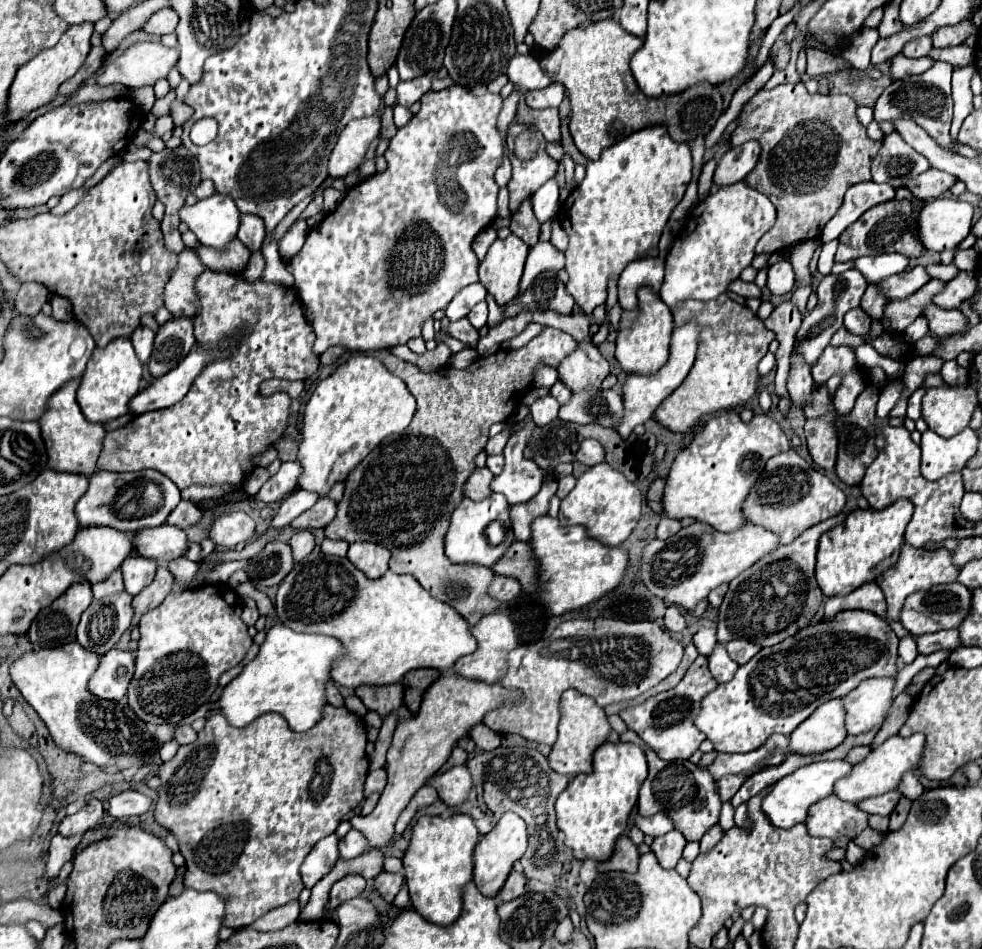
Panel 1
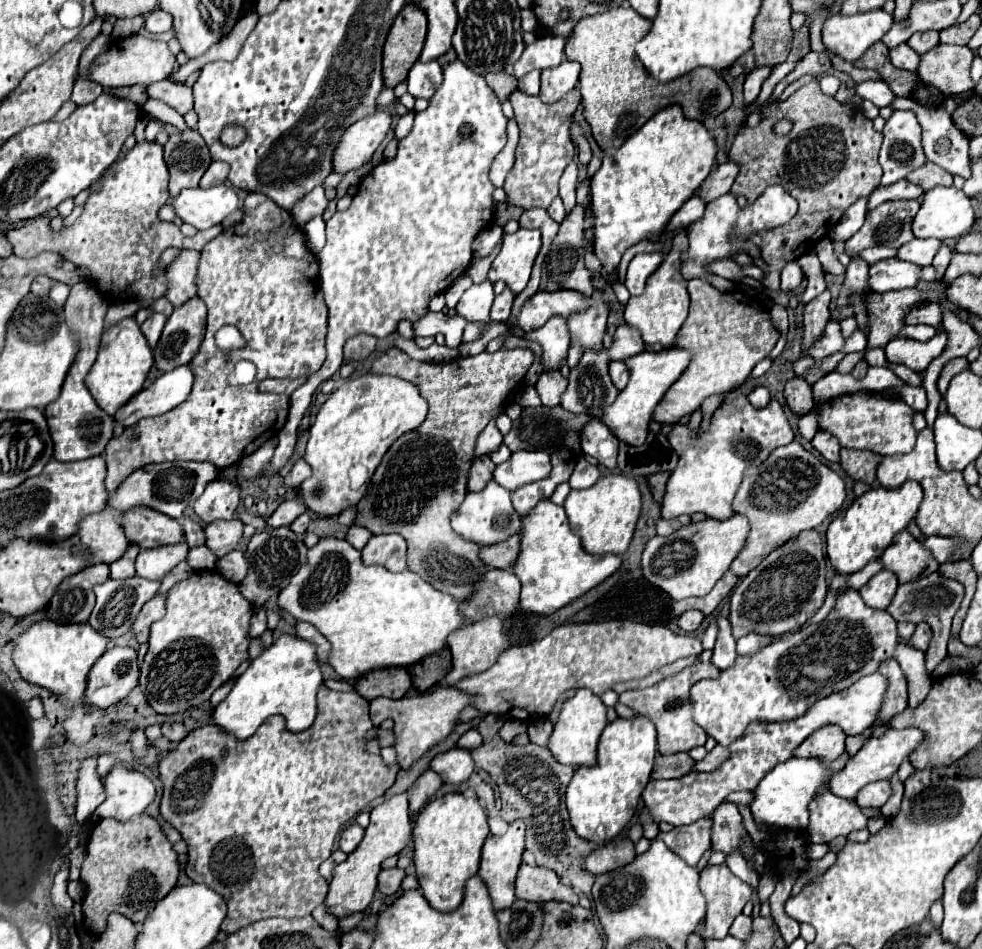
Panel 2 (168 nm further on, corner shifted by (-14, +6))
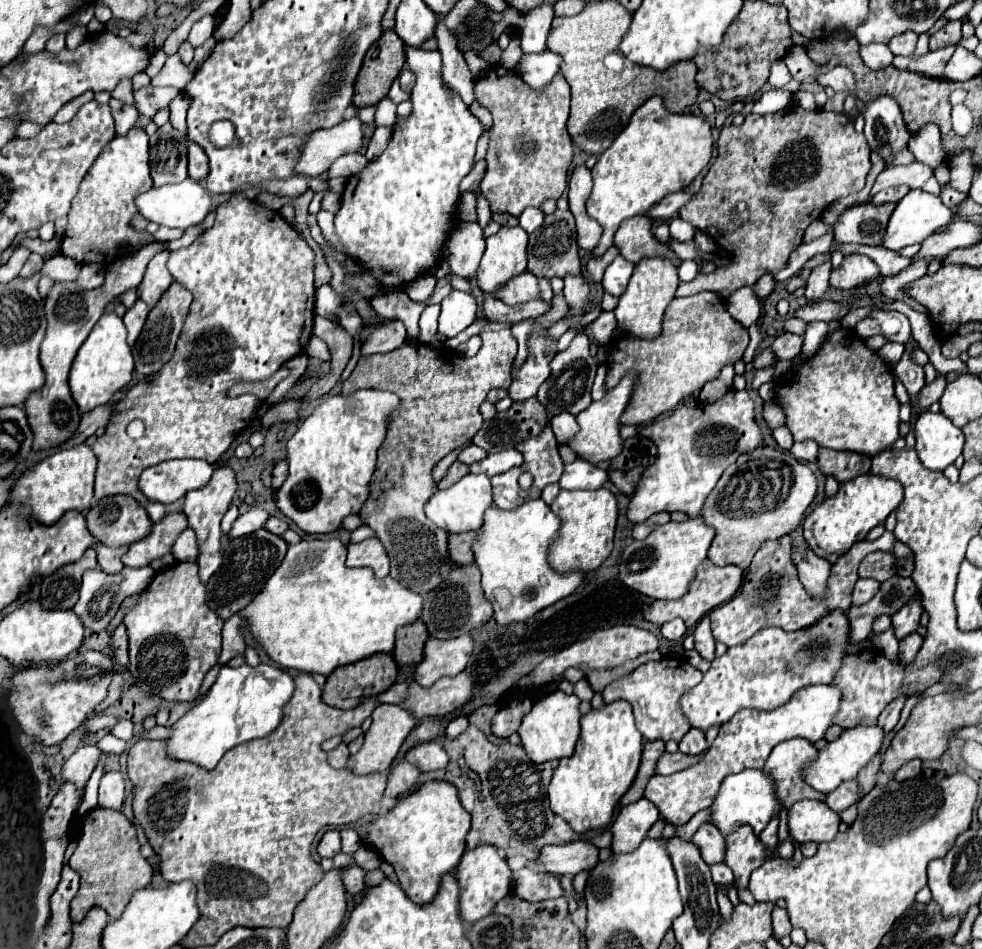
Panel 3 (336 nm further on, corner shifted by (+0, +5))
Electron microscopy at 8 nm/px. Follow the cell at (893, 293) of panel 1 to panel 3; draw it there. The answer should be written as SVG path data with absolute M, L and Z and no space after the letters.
M849 254L843 258L843 262L837 270L831 270L829 286L841 288L841 290L851 290L851 288L857 288L861 282L875 280L875 278L881 278L881 274L873 260L869 260L863 254Z

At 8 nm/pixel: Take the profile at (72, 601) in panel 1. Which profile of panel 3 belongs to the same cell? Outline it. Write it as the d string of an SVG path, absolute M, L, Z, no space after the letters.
M89 548L77 562L61 566L61 570L49 574L41 582L41 606L45 610L71 610L77 602L77 588L85 570L97 568L97 554Z

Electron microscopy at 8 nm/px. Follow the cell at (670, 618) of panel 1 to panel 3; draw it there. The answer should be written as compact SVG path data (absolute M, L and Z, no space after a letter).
M675 618L673 622L667 622L667 624L661 628L661 636L663 636L665 640L669 640L669 642L675 642L675 640L683 638L685 632L687 632L687 628L685 628L685 624L681 622L681 618Z

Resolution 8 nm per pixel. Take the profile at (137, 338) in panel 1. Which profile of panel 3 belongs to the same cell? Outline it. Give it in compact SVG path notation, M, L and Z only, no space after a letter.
M137 300L137 302L125 312L123 322L125 322L125 326L127 326L127 344L129 344L129 346L135 344L135 340L137 340L141 328L143 328L143 324L145 324L147 314L149 314L149 306L147 306L145 302L141 302L141 300Z

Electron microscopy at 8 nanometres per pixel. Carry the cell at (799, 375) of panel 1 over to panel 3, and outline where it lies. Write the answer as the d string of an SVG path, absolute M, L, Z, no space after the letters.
M829 260L813 268L813 272L807 280L807 286L805 286L805 298L809 302L819 300L825 294L825 290L829 288L829 272L831 272L831 262Z

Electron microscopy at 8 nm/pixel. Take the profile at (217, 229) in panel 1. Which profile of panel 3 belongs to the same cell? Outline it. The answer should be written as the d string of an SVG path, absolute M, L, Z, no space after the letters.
M185 178L179 184L165 184L159 188L153 186L151 190L147 190L135 198L135 206L137 206L137 212L149 222L155 222L155 224L167 226L167 228L185 230L187 226L199 224L211 212L211 196L199 182Z

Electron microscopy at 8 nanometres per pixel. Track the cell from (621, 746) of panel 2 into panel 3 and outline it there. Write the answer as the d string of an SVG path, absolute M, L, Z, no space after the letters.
M615 700L597 710L591 708L587 714L581 716L581 734L579 734L573 756L561 758L559 766L555 768L555 774L551 778L551 784L549 784L551 810L555 814L563 816L577 834L605 828L613 818L615 806L619 804L625 790L629 790L629 786L637 774L641 752L643 752L643 736L635 726L635 718L633 718L633 712L631 712L631 706L627 700Z

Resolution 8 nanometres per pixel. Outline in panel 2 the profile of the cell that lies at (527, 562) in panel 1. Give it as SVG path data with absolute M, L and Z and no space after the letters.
M515 535L515 537L509 537L509 541L503 545L481 547L481 559L487 567L513 569L513 563L519 557L519 545L521 545L521 539L519 535Z

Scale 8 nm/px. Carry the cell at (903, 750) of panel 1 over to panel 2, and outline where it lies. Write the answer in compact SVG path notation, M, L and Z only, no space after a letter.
M905 727L905 729L889 729L885 735L881 737L869 737L867 743L861 747L861 751L851 757L845 765L845 769L841 769L833 779L831 779L831 791L839 797L845 797L845 799L855 799L857 793L869 785L869 783L875 783L875 781L883 781L883 779L891 779L899 765L909 759L909 755L921 745L921 741L925 739L925 733L921 729L915 729L915 727Z

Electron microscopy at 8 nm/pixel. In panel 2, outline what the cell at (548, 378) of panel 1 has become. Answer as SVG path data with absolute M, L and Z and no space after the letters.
M551 317L543 327L525 333L523 339L541 345L543 349L541 363L545 371L559 371L561 363L567 359L569 341L567 341L567 325L563 317Z

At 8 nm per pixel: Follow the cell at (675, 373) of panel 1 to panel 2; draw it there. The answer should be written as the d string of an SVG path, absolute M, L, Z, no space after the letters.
M681 347L667 349L667 353L665 351L663 353L643 351L635 357L631 357L627 361L627 367L631 371L631 381L619 393L617 401L613 405L609 405L607 409L603 409L603 423L617 435L617 439L627 441L635 447L643 445L655 407L659 405L659 401L663 399L667 389L683 375L683 371L689 367L689 363L691 363L691 351L681 349Z

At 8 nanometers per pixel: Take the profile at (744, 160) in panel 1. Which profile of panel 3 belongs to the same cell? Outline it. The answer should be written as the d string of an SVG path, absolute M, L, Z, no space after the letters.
M681 190L681 192L675 192L675 194L669 194L669 196L665 196L663 200L659 200L657 204L653 204L653 206L647 210L645 216L653 218L653 220L657 220L657 218L669 220L669 218L677 216L679 208L685 206L685 202L689 202L689 200L691 200L691 196L685 194L683 190Z

